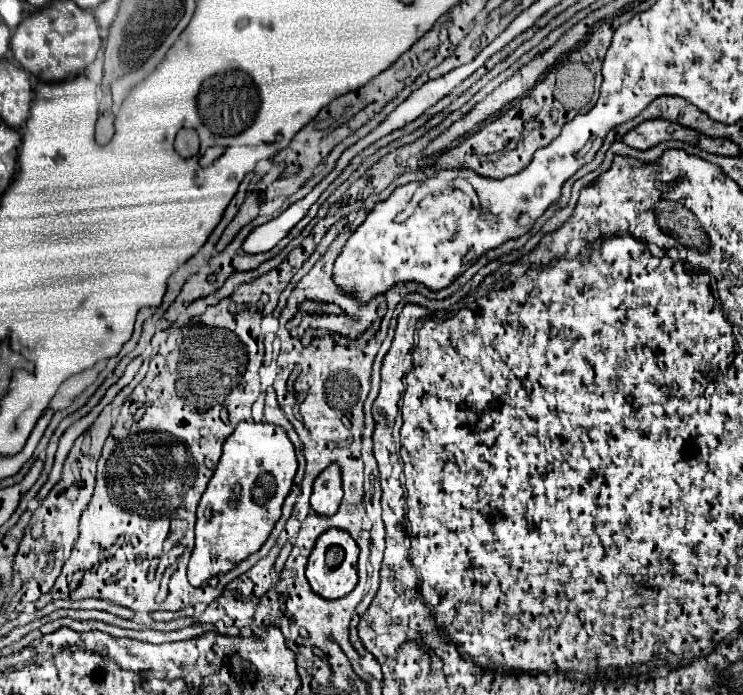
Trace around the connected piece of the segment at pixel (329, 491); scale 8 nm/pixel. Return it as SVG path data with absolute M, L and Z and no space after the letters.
M332 464L326 468L316 480L314 480L314 492L310 498L310 506L314 512L330 516L338 510L342 500L342 472L338 464Z

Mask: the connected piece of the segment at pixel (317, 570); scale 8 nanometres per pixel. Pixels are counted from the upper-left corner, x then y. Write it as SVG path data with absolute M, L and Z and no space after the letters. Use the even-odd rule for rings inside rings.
M330 528L324 534L320 534L316 544L314 544L314 550L312 550L312 554L308 558L308 566L306 566L306 578L308 578L308 582L310 582L310 586L316 594L320 594L324 598L342 598L348 592L352 592L356 582L358 582L356 562L358 562L358 546L352 540L352 536L348 532L338 530L338 528ZM332 546L344 550L344 558L340 562L330 562L328 560L328 554L330 554Z

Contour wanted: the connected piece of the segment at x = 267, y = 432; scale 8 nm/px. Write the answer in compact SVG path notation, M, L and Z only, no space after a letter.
M270 422L238 424L224 440L220 462L198 502L196 544L188 564L192 586L204 584L210 576L226 574L266 542L292 490L296 470L294 446L284 428Z

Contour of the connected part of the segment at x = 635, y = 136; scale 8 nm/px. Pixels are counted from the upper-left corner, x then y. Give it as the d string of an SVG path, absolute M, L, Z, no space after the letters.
M648 120L638 124L636 128L632 128L622 140L638 150L646 150L652 148L664 140L680 140L680 142L688 142L686 140L686 132L690 132L690 128L680 126L676 122L668 122L668 120Z

